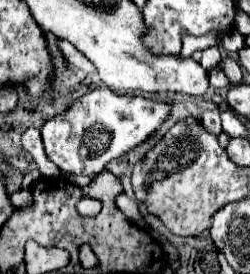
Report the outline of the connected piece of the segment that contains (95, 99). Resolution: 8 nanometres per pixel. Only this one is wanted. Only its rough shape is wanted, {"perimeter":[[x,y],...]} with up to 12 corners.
{"perimeter":[[97,88],[41,134],[61,172],[95,178],[167,104]]}

